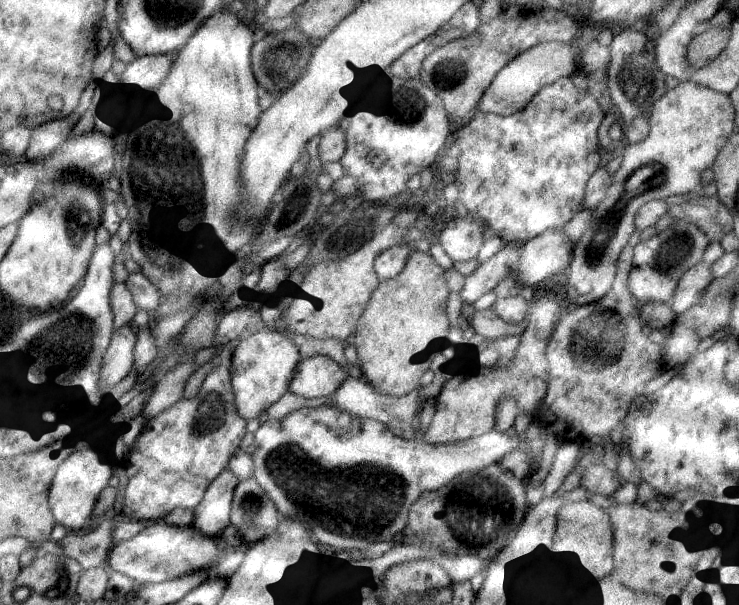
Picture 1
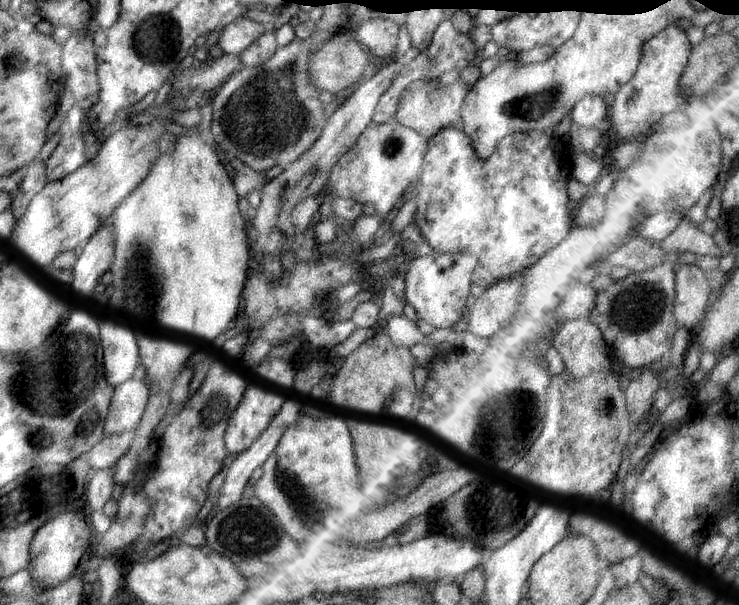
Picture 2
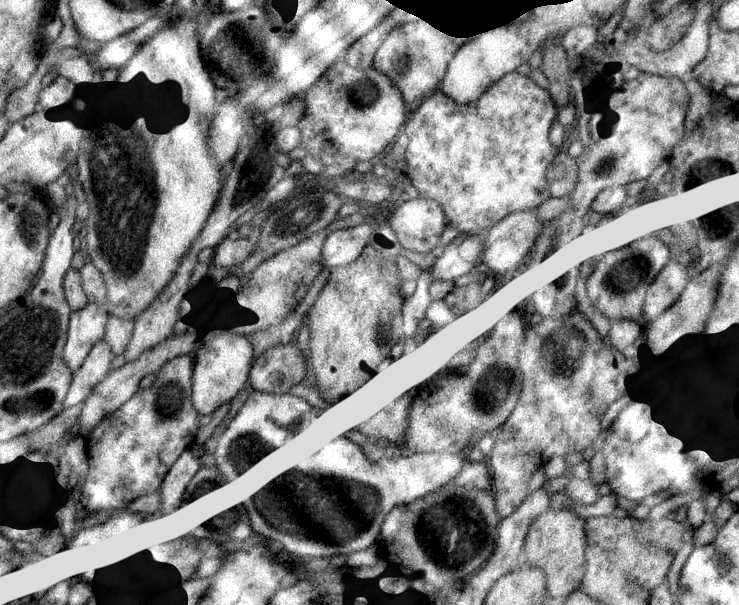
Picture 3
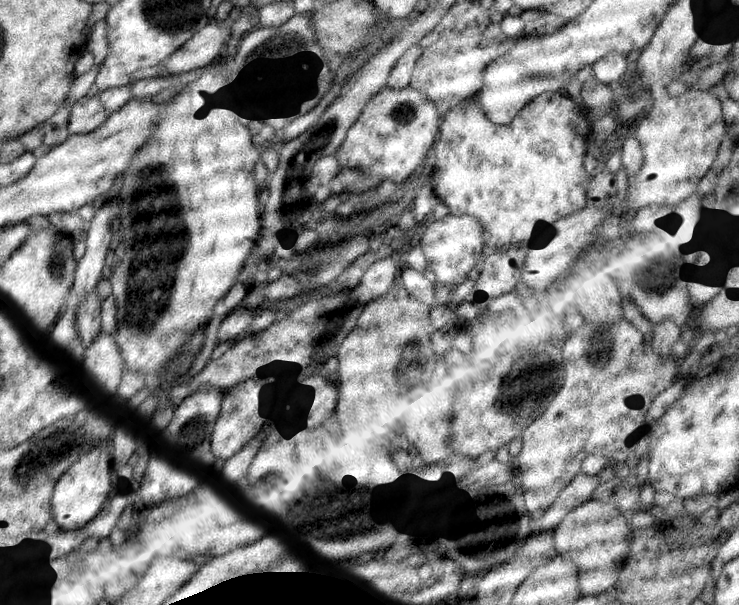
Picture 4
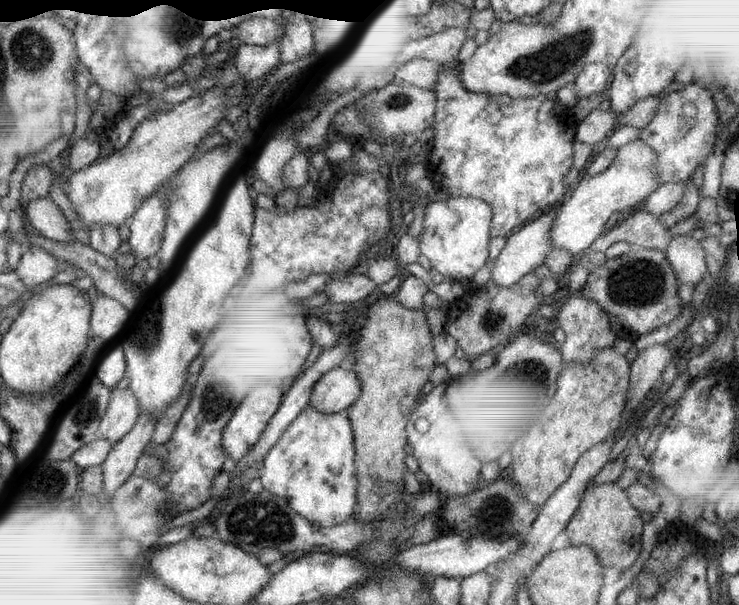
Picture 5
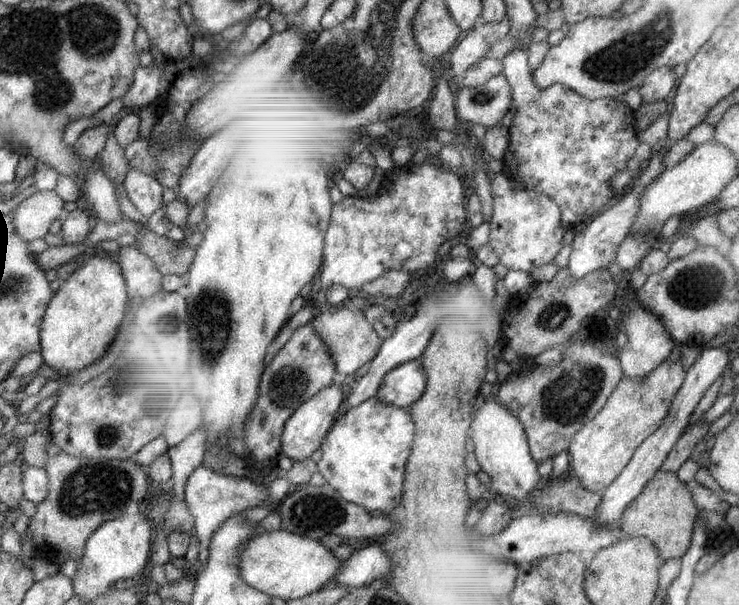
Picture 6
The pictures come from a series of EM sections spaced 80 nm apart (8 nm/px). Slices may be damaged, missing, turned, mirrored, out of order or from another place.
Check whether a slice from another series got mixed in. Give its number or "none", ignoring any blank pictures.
none

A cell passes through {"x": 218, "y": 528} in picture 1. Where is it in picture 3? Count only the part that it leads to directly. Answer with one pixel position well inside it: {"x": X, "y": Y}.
{"x": 174, "y": 486}

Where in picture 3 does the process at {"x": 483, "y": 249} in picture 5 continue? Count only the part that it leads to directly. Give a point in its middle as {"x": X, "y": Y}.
{"x": 418, "y": 224}

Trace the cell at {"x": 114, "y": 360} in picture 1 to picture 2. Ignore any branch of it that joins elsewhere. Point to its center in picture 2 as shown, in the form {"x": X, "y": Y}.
{"x": 121, "y": 349}

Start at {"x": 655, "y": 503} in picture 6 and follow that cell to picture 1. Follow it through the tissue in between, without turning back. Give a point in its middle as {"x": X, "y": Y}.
{"x": 584, "y": 537}

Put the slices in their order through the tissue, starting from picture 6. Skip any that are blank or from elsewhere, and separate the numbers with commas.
6, 5, 2, 4, 3, 1

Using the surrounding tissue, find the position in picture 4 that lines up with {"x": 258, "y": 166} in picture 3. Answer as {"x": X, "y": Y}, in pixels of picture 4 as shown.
{"x": 291, "y": 198}

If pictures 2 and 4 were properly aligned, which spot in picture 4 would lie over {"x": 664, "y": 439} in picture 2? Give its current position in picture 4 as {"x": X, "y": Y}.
{"x": 690, "y": 396}

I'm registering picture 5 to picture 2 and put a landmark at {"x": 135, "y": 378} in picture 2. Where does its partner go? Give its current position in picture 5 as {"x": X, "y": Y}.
{"x": 127, "y": 380}

